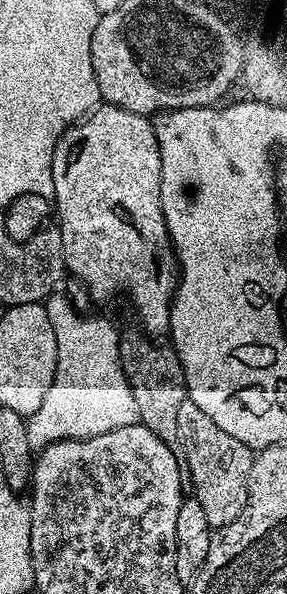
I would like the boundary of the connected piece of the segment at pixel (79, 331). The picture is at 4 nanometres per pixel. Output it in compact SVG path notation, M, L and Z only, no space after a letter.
M52 293L45 300L49 325L53 325L53 337L57 337L57 369L41 409L27 419L27 436L35 449L62 439L85 439L139 423L137 401L133 401L119 364L120 332L107 319L79 315L80 308L71 302L70 294L59 294Z

